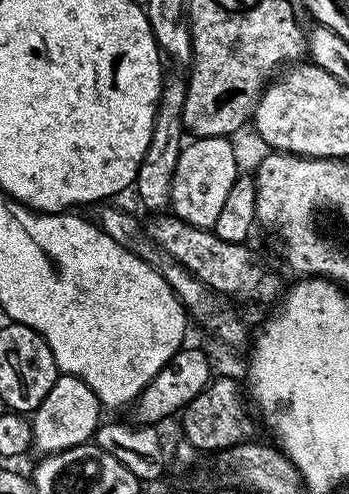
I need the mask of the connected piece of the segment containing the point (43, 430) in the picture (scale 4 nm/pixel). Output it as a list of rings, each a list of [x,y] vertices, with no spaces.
[[[60,374],[50,388],[49,394],[31,415],[31,430],[34,433],[32,446],[40,454],[60,453],[69,447],[86,444],[99,427],[103,406],[97,395],[85,382],[76,376]]]

